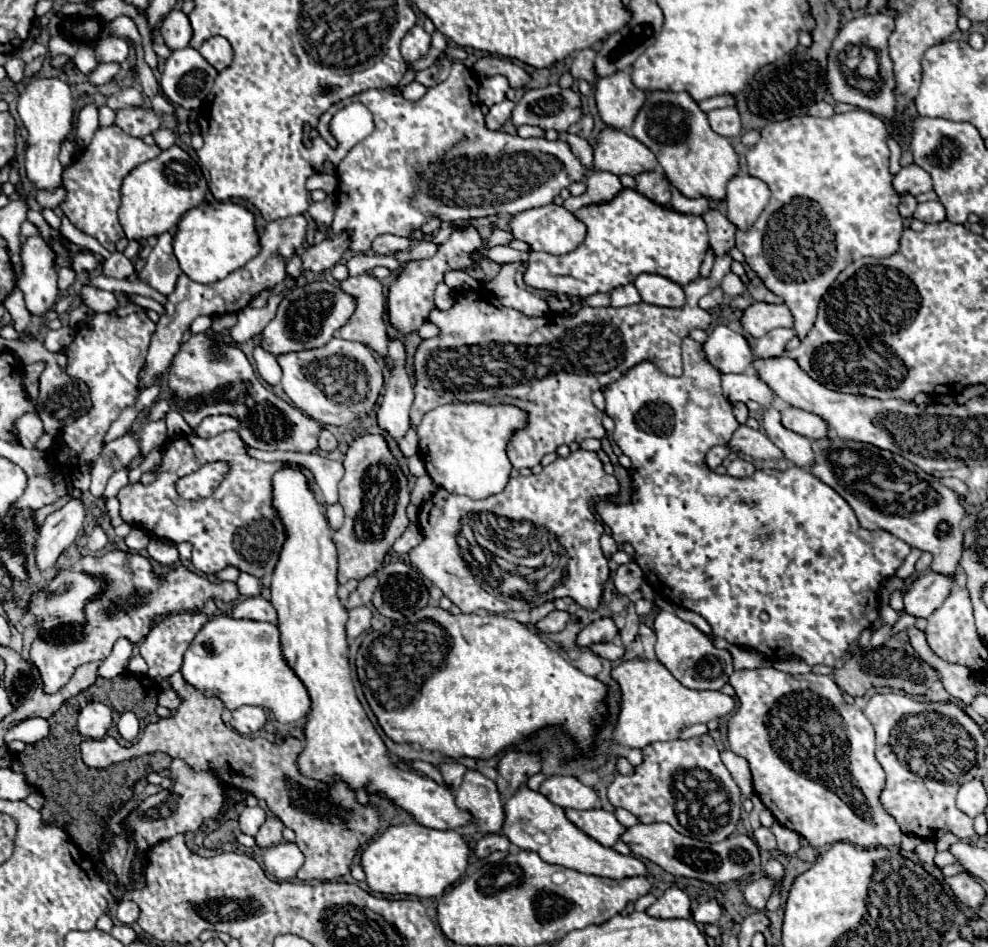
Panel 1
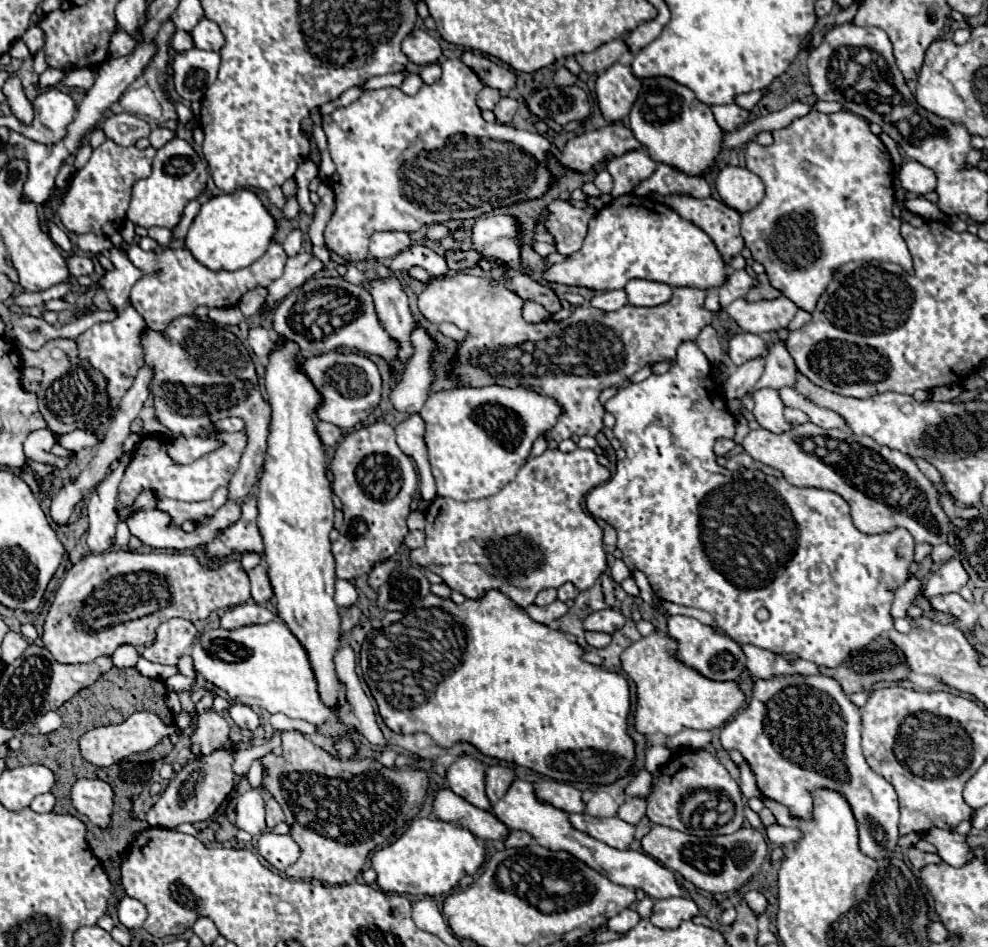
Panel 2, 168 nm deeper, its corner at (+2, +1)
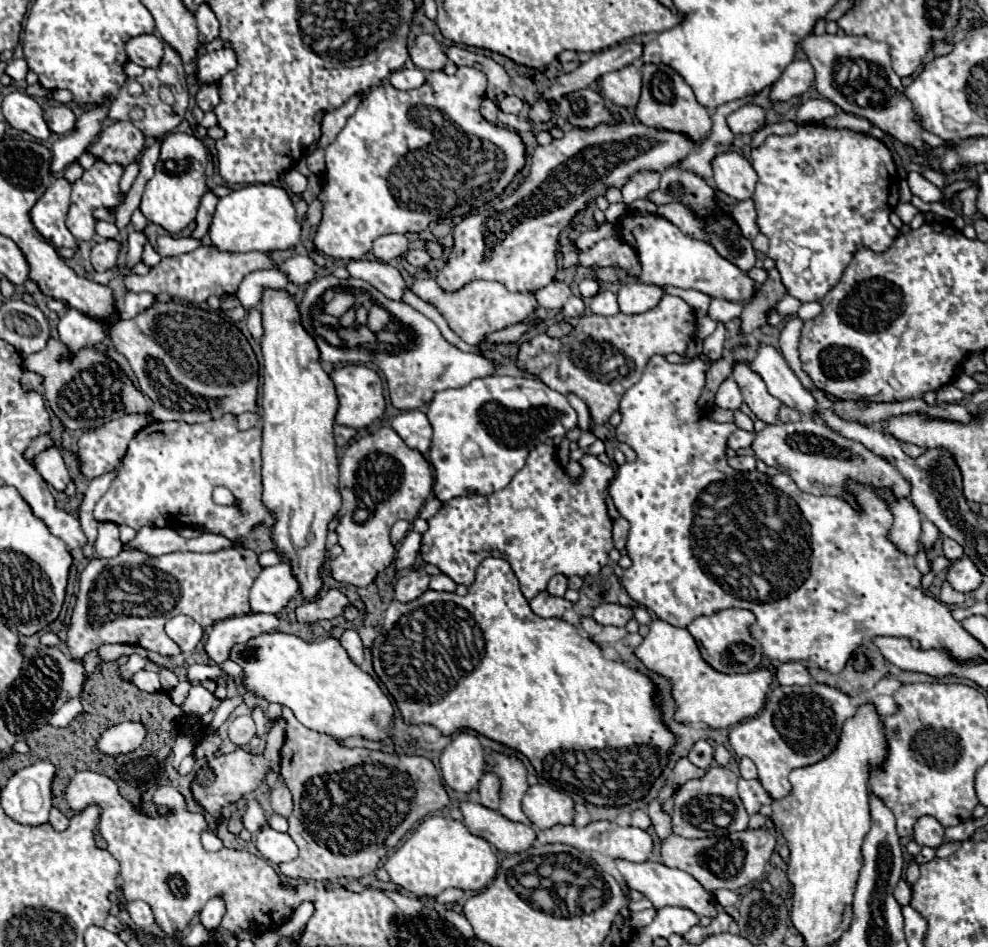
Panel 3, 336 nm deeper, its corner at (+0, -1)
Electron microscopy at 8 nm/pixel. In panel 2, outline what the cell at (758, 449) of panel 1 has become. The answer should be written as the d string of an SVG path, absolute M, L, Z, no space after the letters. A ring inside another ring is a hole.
M806 423L804 427L802 425L792 427L788 433L782 435L774 435L766 429L750 431L742 447L756 461L762 461L782 471L782 475L792 485L828 489L844 497L852 509L852 521L856 529L862 533L876 535L904 527L910 531L916 543L930 543L930 545L944 543L950 533L950 519L940 505L940 493L934 487L934 483L916 467L914 459L900 451L882 447L866 435L854 435L852 431L848 431L846 435L846 431L842 429L824 431L812 423ZM816 435L822 437L834 435L834 441L850 441L850 449L846 451L848 455L844 455L846 463L828 465L816 453L804 451L802 441L812 439Z

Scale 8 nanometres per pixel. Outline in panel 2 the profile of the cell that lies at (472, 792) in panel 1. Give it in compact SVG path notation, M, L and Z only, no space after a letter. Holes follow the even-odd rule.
M464 755L454 765L448 767L446 779L448 779L450 789L456 795L460 795L462 799L466 799L478 809L492 811L490 801L484 793L484 777L486 777L486 767L480 761Z

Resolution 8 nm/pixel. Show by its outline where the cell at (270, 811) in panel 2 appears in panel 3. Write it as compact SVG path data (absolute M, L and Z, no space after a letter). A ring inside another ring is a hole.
M278 783L272 793L270 793L270 807L272 811L284 815L284 817L290 817L292 813L292 795L290 795L290 789L284 785L284 783Z

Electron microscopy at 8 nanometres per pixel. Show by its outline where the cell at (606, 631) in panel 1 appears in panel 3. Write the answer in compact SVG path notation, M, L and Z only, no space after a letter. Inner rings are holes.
M602 603L594 609L592 617L600 623L600 625L616 625L616 627L624 627L634 615L632 607L624 607L618 603Z

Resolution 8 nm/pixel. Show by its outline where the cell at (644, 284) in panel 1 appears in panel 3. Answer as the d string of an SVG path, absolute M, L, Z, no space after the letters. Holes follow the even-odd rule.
M628 281L618 291L620 311L626 315L638 315L654 309L662 299L662 289L658 285L646 285L638 281Z

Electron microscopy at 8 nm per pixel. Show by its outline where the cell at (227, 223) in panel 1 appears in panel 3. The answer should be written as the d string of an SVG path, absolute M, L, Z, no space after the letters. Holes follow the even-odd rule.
M274 183L246 185L234 189L230 195L218 201L210 225L210 237L214 247L220 251L238 251L238 253L248 253L248 251L270 253L274 249L294 247L300 241L300 231L302 223L296 215L290 193Z

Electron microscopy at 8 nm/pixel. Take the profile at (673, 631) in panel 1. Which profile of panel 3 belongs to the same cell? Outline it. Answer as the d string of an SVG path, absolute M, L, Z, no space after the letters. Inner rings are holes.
M724 609L714 615L698 617L688 625L688 631L694 635L700 645L702 657L720 673L748 673L754 671L762 661L762 645L750 635L750 627L756 623L754 613L746 609Z

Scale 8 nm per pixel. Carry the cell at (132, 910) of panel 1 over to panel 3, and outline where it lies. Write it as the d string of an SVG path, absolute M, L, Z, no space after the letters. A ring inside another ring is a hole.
M132 901L128 903L128 913L132 917L132 921L138 927L148 927L154 923L154 913L150 909L150 905L146 901Z

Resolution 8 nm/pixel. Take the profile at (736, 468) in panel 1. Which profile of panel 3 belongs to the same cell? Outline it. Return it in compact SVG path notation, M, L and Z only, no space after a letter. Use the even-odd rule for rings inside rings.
M736 455L728 459L730 467L736 471L754 471L756 469L756 459L754 457L744 457L744 455Z

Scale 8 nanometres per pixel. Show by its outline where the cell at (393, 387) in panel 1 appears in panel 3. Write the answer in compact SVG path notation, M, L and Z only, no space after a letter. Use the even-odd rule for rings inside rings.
M358 259L358 261L350 261L346 265L346 269L348 269L350 277L368 281L380 293L384 293L388 299L394 299L394 301L402 299L406 283L404 283L400 271L396 267L392 267L390 263L382 263L376 259L374 261Z

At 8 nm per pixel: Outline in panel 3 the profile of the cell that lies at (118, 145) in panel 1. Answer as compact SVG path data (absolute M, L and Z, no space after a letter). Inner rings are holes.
M96 161L92 169L84 171L84 175L72 183L72 203L70 203L70 211L68 211L68 229L74 233L74 237L78 241L86 241L94 235L94 225L96 219L92 217L92 207L108 207L108 209L116 209L122 203L122 195L120 195L120 187L118 181L124 173L122 165L108 165L104 161Z

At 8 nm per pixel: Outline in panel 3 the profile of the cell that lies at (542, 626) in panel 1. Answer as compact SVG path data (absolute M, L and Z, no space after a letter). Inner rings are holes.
M540 591L534 599L530 599L530 607L540 617L562 617L564 611L572 609L572 603L564 597L554 597L548 591Z

